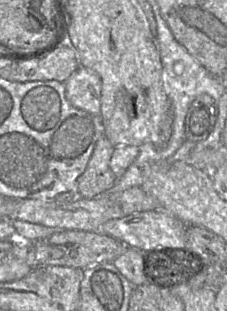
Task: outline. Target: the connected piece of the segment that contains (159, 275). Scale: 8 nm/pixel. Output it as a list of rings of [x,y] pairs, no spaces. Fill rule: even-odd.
[[[166,249],[145,253],[144,272],[148,283],[159,286],[162,290],[170,290],[186,284],[186,282],[204,267],[203,260],[188,249]],[[167,252],[176,254],[176,260],[170,258]]]

